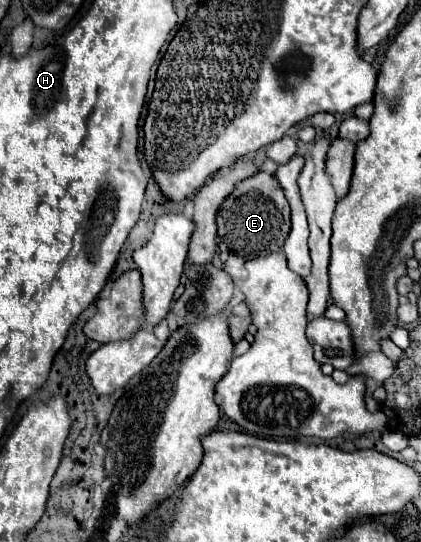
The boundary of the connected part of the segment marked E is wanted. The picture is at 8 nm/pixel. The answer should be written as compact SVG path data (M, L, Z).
M263 171L239 181L235 191L227 195L217 211L217 247L243 259L255 259L279 251L289 231L289 203L283 195L283 189L273 175Z

